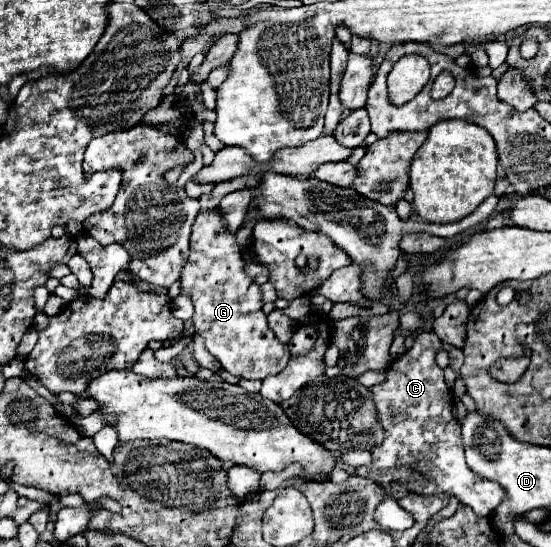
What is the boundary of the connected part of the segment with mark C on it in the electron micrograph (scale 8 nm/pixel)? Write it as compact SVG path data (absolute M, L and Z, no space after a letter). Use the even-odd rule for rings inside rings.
M426 330L418 332L414 346L390 364L386 382L370 388L370 392L374 394L374 402L376 402L376 408L378 408L380 422L386 430L386 438L378 448L372 450L372 456L374 456L372 464L368 464L366 470L358 468L358 474L374 478L376 482L384 484L384 488L392 480L398 480L398 482L406 484L412 492L418 492L418 494L448 492L448 494L456 496L462 504L470 506L478 516L488 516L496 510L496 506L502 504L502 500L506 498L506 492L504 492L504 488L500 488L500 484L476 476L466 466L462 438L460 438L460 424L452 416L452 394L450 394L448 386L444 384L442 368L434 360L438 348L442 348L442 342L432 330L430 332L426 332Z

